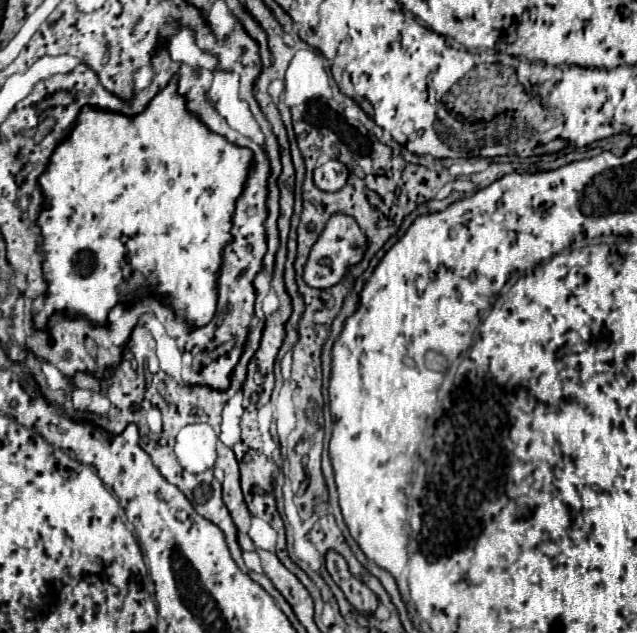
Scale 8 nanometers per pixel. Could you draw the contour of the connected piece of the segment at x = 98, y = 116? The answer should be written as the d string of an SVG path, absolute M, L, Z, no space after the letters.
M172 78L172 82L158 94L154 96L154 100L146 106L146 110L134 118L126 118L122 114L114 114L114 112L104 112L104 110L94 110L94 108L82 108L76 128L72 130L72 134L68 136L66 142L62 142L52 158L50 158L50 166L46 168L46 172L40 176L40 188L44 192L46 202L50 204L48 210L40 212L38 224L44 236L44 276L48 280L48 290L50 294L44 298L44 306L40 312L34 314L34 324L36 328L44 328L48 318L54 314L54 310L60 312L70 312L70 314L82 314L92 322L104 324L108 318L108 312L112 306L116 306L118 302L126 302L126 298L138 298L146 292L146 288L154 288L158 294L170 294L170 298L166 298L166 302L172 304L172 308L176 310L178 316L184 316L190 324L194 326L204 326L212 320L214 310L216 310L216 278L218 278L218 268L222 264L222 248L232 240L230 236L230 218L234 214L234 202L240 196L246 176L248 176L248 168L252 162L252 150L248 148L240 148L230 144L224 136L210 132L196 116L192 116L186 106L184 106L184 98L176 92L176 78Z

